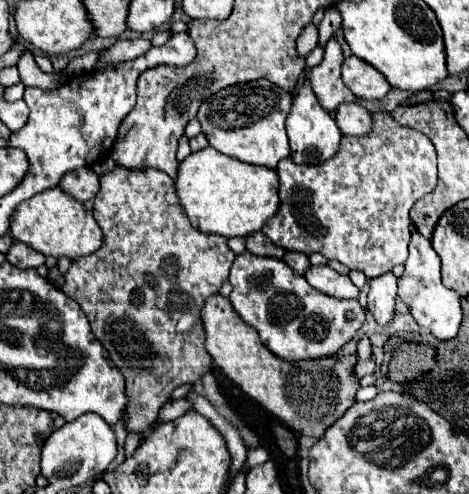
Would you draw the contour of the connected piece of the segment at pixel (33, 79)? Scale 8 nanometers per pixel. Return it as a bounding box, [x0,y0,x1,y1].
[18,51,66,89]

